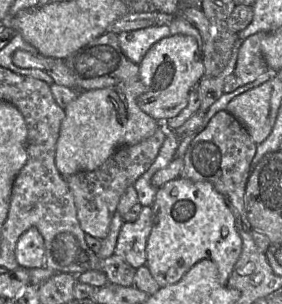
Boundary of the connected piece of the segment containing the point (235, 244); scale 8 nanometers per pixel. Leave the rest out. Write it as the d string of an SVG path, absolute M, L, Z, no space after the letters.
M183 178L171 180L158 189L152 211L146 266L161 288L179 282L195 264L205 259L217 264L219 282L227 285L242 252L242 239L233 213L211 183Z

